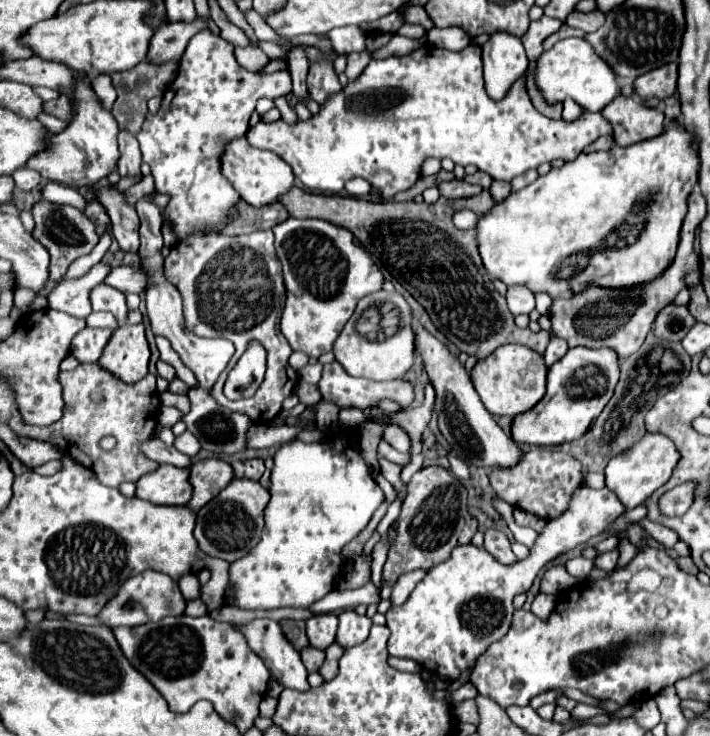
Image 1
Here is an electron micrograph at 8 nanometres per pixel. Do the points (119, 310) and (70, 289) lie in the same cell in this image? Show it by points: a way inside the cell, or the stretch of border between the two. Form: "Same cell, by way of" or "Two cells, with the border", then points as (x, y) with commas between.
Two cells, with the border (93, 311), (90, 302), (90, 292), (96, 286), (98, 286), (98, 284), (103, 283)

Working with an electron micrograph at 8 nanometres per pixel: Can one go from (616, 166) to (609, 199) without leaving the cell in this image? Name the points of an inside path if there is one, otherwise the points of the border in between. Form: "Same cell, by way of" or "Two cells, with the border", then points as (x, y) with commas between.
Same cell, by way of (615, 183)

